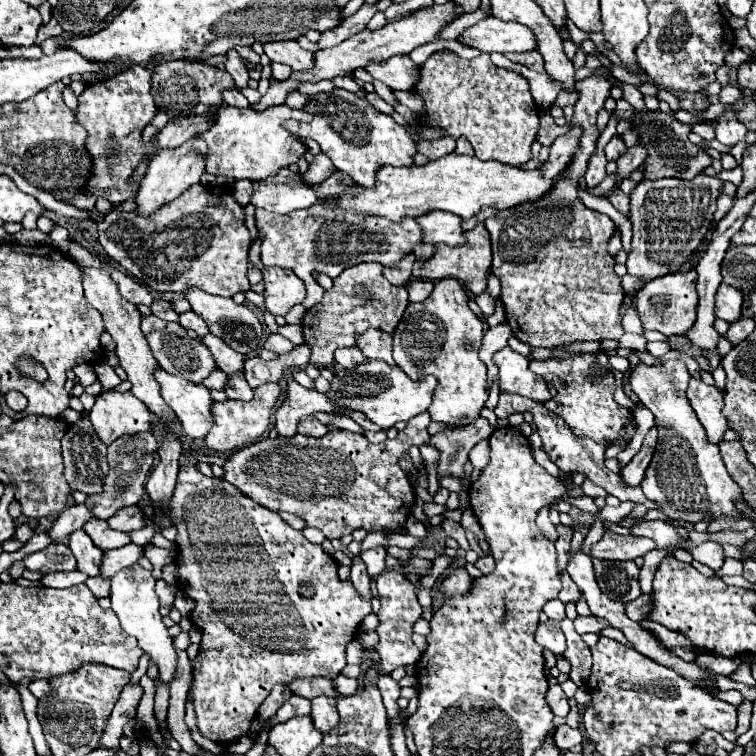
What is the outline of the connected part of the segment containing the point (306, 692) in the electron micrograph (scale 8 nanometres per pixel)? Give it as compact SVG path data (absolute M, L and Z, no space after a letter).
M316 676L316 678L296 678L288 684L288 688L292 690L292 694L302 696L306 700L312 700L312 698L322 696L322 694L338 698L338 694L332 692L332 680L326 680L326 678L320 678L320 676Z

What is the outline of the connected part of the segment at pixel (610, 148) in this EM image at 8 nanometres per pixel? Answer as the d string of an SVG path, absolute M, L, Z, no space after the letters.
M614 136L614 138L606 144L606 158L608 158L608 160L618 160L622 154L626 154L626 146L624 146L622 138Z

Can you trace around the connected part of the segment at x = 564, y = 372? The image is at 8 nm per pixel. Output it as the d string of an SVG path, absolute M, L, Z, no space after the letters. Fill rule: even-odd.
M604 352L582 354L566 360L542 360L532 362L530 368L550 382L558 394L546 402L546 408L564 418L576 436L584 436L596 442L606 442L608 446L620 440L624 426L634 424L634 414L628 408L622 408L614 402L614 376Z

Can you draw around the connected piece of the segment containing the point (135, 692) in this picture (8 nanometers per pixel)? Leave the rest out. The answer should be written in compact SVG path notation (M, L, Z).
M126 684L116 706L114 712L110 714L106 732L102 734L102 748L116 748L120 744L120 736L122 736L122 728L124 724L128 724L130 720L136 718L136 710L140 704L144 690L140 684Z

